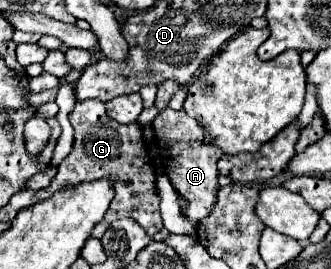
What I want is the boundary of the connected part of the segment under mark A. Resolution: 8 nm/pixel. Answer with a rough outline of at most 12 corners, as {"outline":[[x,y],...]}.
{"outline":[[184,110],[152,122],[164,172],[200,222],[218,192],[224,154]]}

